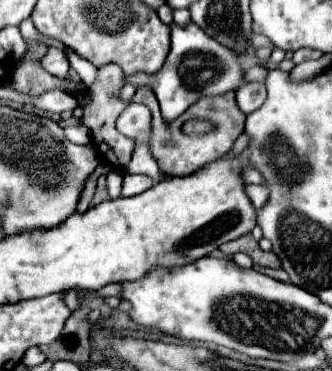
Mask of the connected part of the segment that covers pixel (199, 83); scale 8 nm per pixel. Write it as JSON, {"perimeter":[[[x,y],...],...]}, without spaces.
{"perimeter":[[[193,22],[185,28],[171,24],[171,52],[163,64],[163,68],[151,76],[139,76],[131,74],[123,78],[125,84],[133,84],[135,88],[147,86],[159,100],[163,120],[173,122],[177,116],[181,116],[191,104],[195,104],[203,96],[221,96],[227,92],[235,92],[245,84],[245,70],[241,68],[239,54],[235,54],[231,48],[215,42],[199,26]]]}

